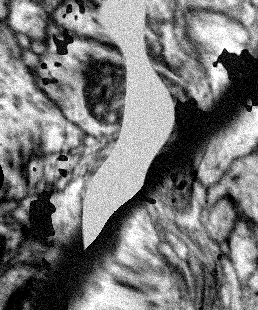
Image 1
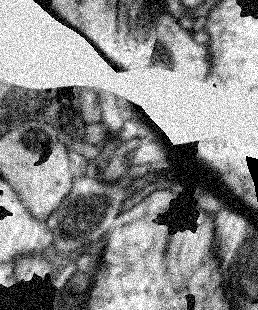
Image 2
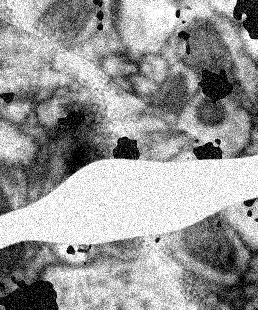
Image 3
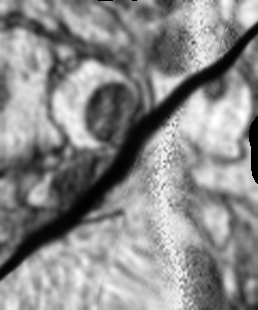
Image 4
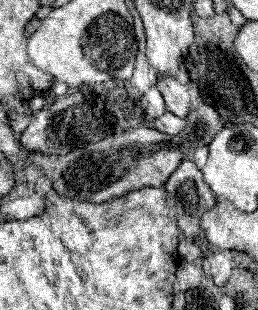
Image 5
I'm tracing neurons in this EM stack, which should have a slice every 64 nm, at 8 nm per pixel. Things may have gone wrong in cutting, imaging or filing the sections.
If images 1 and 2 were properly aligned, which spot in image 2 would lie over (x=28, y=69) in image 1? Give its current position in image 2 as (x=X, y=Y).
(x=211, y=49)

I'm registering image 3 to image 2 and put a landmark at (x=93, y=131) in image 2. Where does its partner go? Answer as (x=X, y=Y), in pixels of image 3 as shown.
(x=152, y=89)

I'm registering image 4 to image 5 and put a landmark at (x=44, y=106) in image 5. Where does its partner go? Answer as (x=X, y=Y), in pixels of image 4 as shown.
(x=52, y=164)

